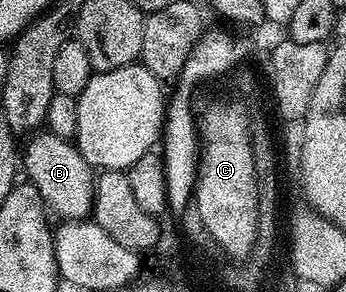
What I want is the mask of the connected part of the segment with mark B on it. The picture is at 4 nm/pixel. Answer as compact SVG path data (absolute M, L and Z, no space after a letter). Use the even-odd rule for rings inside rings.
M37 130L27 137L28 145L22 148L22 172L38 188L49 213L61 221L87 220L92 215L97 173L82 158L75 143L47 130Z

